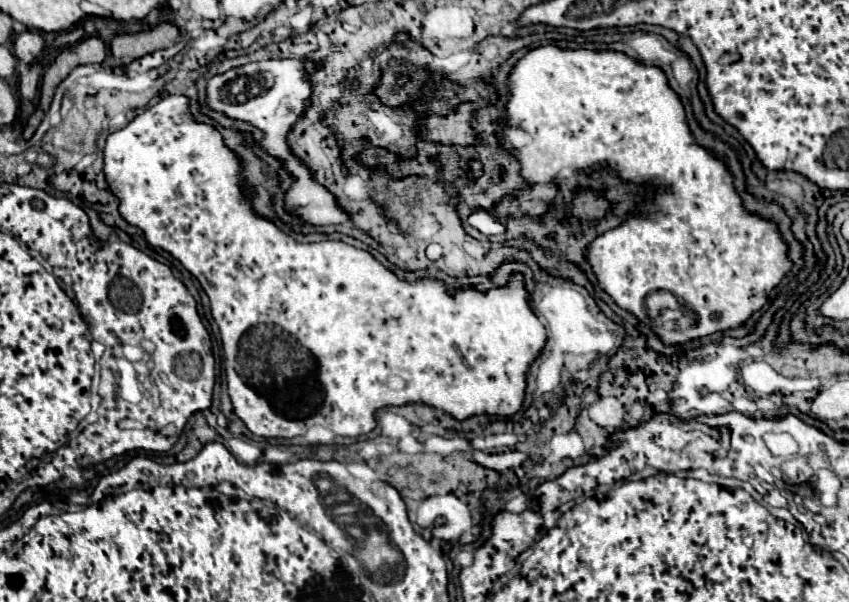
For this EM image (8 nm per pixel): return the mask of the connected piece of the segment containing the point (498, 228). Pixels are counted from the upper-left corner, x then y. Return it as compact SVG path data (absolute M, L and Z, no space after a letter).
M545 44L529 50L511 68L507 86L507 119L500 120L499 134L506 137L509 129L521 127L520 122L512 118L527 118L527 132L533 134L533 144L525 146L523 154L518 154L509 141L505 141L503 147L517 158L521 164L521 176L529 186L517 190L511 200L501 200L491 210L475 210L467 218L473 228L485 236L503 234L506 228L501 219L506 216L542 215L559 191L554 180L570 164L577 165L575 170L609 170L621 180L651 186L655 190L655 198L641 202L639 216L631 214L623 224L603 232L587 246L585 258L591 264L599 288L605 290L619 308L631 312L637 320L647 324L643 306L647 292L671 290L683 306L697 314L697 320L685 316L679 310L667 312L661 320L653 320L653 332L665 346L679 346L715 332L741 328L753 312L765 306L769 292L779 286L785 274L793 268L793 262L787 254L787 242L779 234L773 220L755 216L743 208L743 200L735 190L735 178L725 160L713 156L711 150L695 142L681 98L669 86L661 68L641 64L615 50L571 50Z

